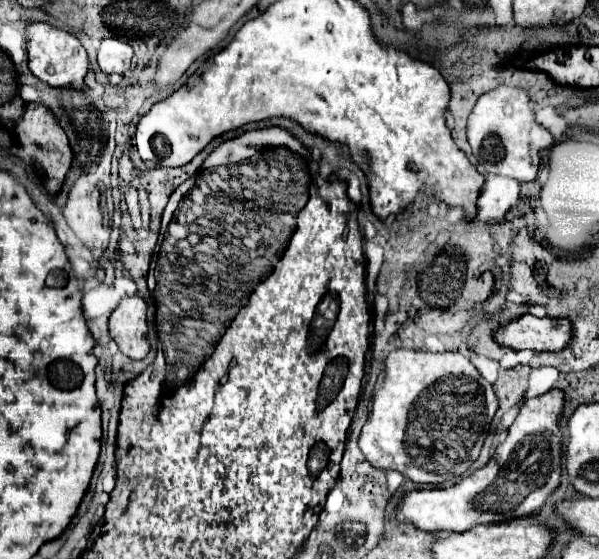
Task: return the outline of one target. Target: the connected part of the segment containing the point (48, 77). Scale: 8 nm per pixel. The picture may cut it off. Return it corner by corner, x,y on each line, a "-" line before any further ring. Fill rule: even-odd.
32,23
28,25
28,67
40,81
52,87
66,87
84,81
88,73
88,55
74,35
48,23

